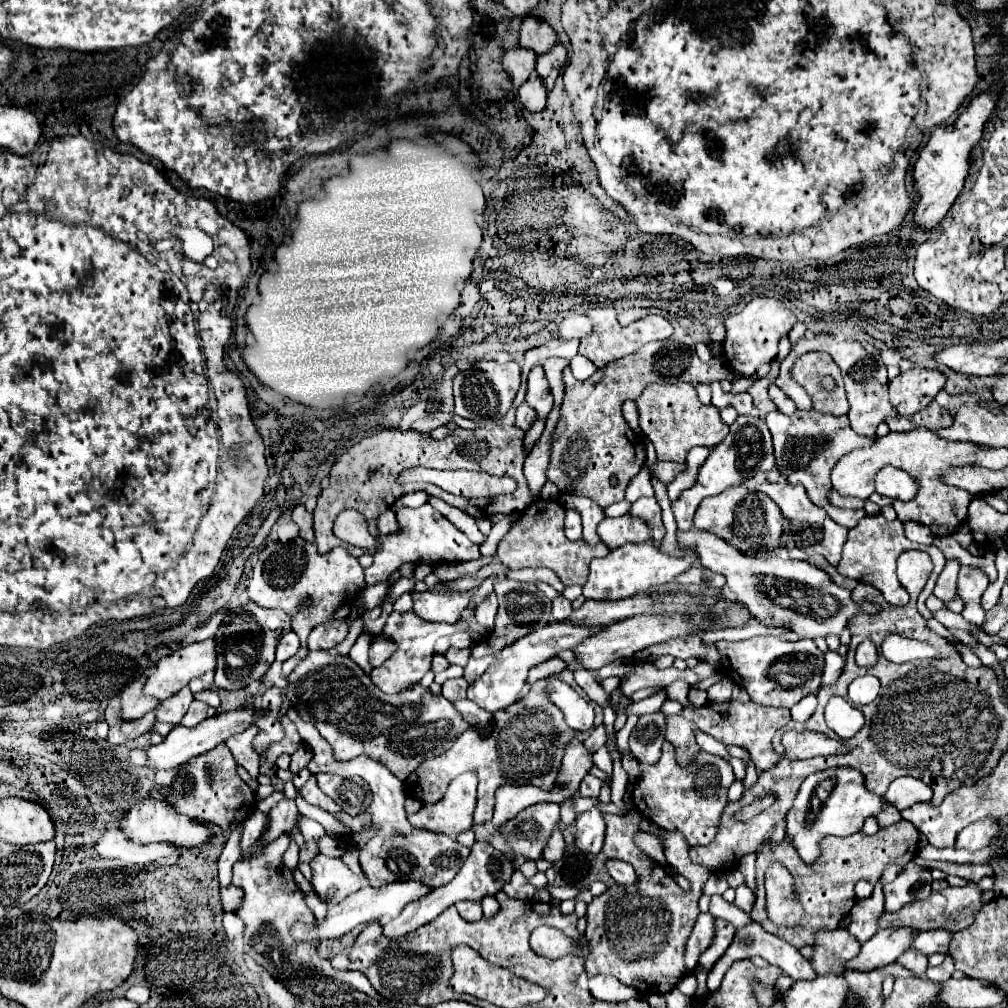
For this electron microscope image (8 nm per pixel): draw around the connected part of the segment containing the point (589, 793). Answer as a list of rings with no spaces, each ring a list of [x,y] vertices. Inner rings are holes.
[[[586,775],[580,783],[580,795],[582,797],[598,797],[600,793],[600,787],[602,787],[602,781],[592,777],[592,775]]]

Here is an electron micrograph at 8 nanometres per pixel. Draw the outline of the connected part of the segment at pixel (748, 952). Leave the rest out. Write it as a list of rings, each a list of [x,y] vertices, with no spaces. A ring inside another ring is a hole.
[[[750,925],[750,927],[744,927],[744,929],[742,929],[742,933],[732,941],[732,945],[726,949],[726,953],[724,953],[724,955],[716,961],[716,965],[712,967],[712,971],[710,971],[710,975],[708,975],[708,989],[710,989],[710,991],[716,991],[716,989],[720,987],[724,973],[730,969],[730,965],[732,965],[734,961],[748,959],[748,957],[754,957],[754,955],[764,957],[764,959],[766,959],[768,963],[772,963],[772,965],[778,965],[786,975],[790,975],[790,977],[796,979],[796,981],[798,981],[798,979],[812,979],[812,977],[816,977],[816,971],[812,969],[810,961],[804,959],[804,957],[798,953],[796,947],[788,945],[786,941],[780,941],[780,937],[776,937],[776,935],[772,935],[772,933],[766,933],[760,925]]]

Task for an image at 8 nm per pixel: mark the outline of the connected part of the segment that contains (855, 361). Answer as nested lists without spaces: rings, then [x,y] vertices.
[[[818,333],[818,335],[802,337],[792,347],[788,357],[780,363],[780,375],[776,379],[776,385],[796,403],[798,409],[812,409],[812,401],[810,401],[808,393],[804,389],[800,389],[800,385],[790,379],[790,369],[792,369],[794,361],[800,355],[808,353],[808,351],[826,351],[826,353],[830,353],[834,357],[834,361],[838,363],[838,367],[842,369],[844,383],[846,383],[846,393],[848,393],[848,401],[850,401],[848,419],[850,419],[852,429],[856,429],[856,433],[866,435],[866,437],[874,437],[876,427],[882,421],[886,421],[890,417],[898,417],[896,409],[892,409],[892,403],[888,401],[888,375],[886,375],[886,365],[880,359],[880,351],[878,349],[866,351],[866,347],[862,343],[858,343],[858,341],[840,341],[830,333]]]

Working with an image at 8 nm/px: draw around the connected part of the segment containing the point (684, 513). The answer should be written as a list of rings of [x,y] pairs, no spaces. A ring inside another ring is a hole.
[[[738,415],[738,419],[730,425],[728,437],[710,451],[706,463],[698,473],[698,481],[694,483],[694,487],[686,489],[678,497],[678,501],[672,503],[678,529],[688,531],[692,527],[694,511],[702,503],[702,499],[710,495],[718,495],[730,485],[740,485],[744,479],[752,477],[756,471],[770,471],[772,467],[774,467],[774,447],[772,447],[772,435],[766,427],[766,421],[752,415]]]

